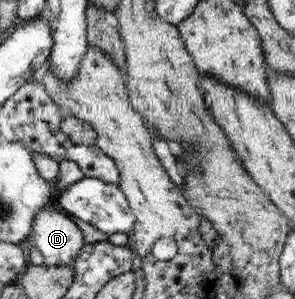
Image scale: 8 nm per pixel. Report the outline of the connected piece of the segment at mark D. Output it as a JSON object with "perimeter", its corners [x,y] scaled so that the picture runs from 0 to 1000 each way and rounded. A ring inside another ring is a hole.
{"perimeter":[[[169,686],[119,719],[105,783],[71,813],[81,836],[125,833],[149,860],[149,883],[169,890],[241,890],[288,819],[278,773],[224,716],[186,706]]]}

